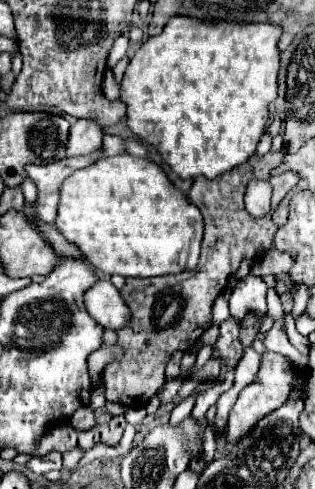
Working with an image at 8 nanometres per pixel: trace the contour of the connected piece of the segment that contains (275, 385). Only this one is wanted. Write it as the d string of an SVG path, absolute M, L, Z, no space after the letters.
M263 352L261 368L257 372L257 378L239 392L239 398L237 398L235 406L231 408L231 412L229 412L229 420L227 420L227 428L225 428L227 442L239 442L247 432L251 432L255 428L255 424L263 416L277 410L287 400L289 384L291 384L293 378L295 376L293 376L291 364L289 364L289 360L285 356L275 354L275 352Z

